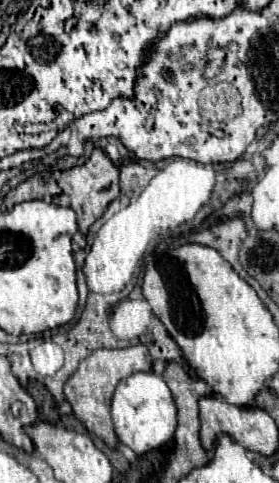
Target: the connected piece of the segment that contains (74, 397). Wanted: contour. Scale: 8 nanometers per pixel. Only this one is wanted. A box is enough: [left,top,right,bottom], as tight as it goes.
[65,344,151,448]

